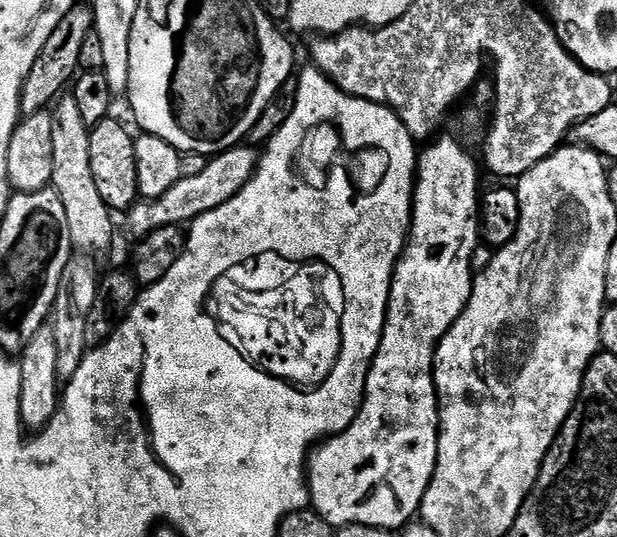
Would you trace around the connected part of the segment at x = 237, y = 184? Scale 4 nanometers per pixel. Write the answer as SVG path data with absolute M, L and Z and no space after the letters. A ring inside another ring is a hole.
M237 146L235 148L227 148L225 152L217 152L215 156L207 161L208 164L201 172L196 172L193 176L188 174L181 175L178 182L174 182L174 186L170 186L170 190L166 190L166 194L162 194L157 200L141 199L139 202L127 209L128 216L128 232L132 235L133 241L146 238L146 234L150 234L154 230L162 230L162 226L188 226L193 220L197 220L202 214L206 214L210 210L214 210L218 206L222 206L226 202L230 202L230 198L237 196L246 186L246 182L250 182L250 178L256 172L258 163L258 152L252 146Z

